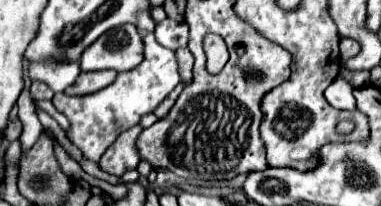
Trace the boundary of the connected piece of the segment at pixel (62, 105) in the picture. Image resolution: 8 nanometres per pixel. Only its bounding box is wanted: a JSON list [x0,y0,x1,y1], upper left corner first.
[52,32,180,160]

